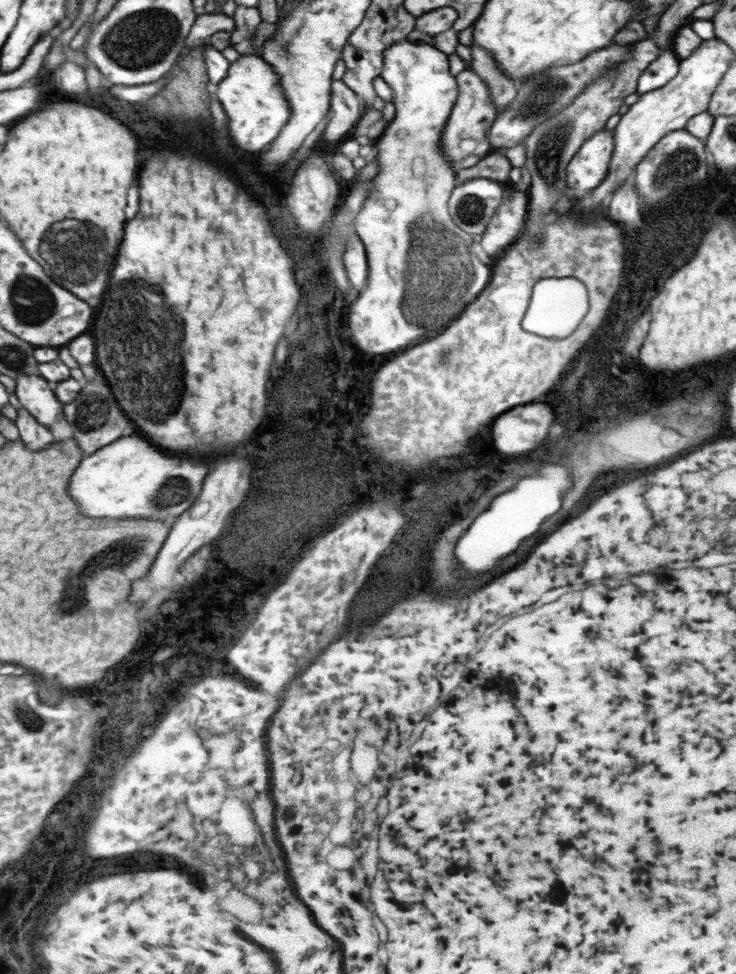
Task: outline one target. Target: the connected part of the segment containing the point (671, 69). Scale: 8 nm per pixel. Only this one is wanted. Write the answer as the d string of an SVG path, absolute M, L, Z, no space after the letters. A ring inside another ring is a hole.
M666 50L641 74L637 92L641 95L668 84L678 74L679 61L673 50Z

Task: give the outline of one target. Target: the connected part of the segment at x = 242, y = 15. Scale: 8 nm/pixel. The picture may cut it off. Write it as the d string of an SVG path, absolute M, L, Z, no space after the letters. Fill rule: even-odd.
M237 4L234 18L237 20L238 29L232 34L232 46L243 55L259 56L262 54L260 47L256 45L260 26L264 24L264 16L262 16L260 8Z

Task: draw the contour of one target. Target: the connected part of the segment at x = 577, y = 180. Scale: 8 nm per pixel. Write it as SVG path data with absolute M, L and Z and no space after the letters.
M606 128L584 141L569 162L569 186L574 190L592 190L606 179L614 152L613 130Z

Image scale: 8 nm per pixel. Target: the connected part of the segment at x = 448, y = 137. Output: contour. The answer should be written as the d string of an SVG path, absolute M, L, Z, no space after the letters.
M466 68L457 76L461 94L458 96L457 104L449 118L447 128L444 130L444 137L441 142L446 150L446 156L450 158L450 162L454 162L454 166L458 166L460 170L462 160L468 156L486 157L492 148L489 142L489 133L492 124L497 118L497 112L492 105L492 98L488 92L488 86L484 84L484 80L480 76L476 76L470 68Z

